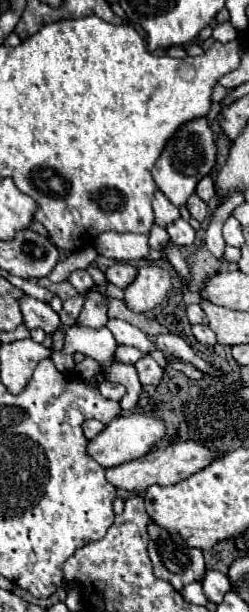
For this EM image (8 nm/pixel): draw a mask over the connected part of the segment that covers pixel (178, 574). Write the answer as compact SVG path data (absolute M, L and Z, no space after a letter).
M149 521L149 559L153 563L153 573L171 583L177 591L193 581L201 581L205 575L203 553L195 547L187 547L179 535L171 535L171 531L163 531L163 527L155 527Z

